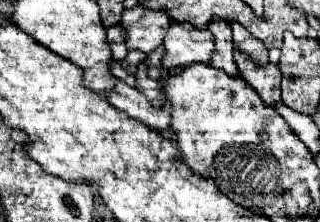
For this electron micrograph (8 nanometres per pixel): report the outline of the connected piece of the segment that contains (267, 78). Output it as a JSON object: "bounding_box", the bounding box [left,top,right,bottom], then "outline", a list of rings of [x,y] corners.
{"bounding_box":[236,48,280,106],"outline":[[[236,48],[236,64],[240,68],[240,76],[252,84],[252,88],[258,92],[258,96],[264,100],[268,106],[276,106],[280,102],[280,68],[278,64],[266,64],[264,68],[258,68],[248,56],[244,56]]]}

